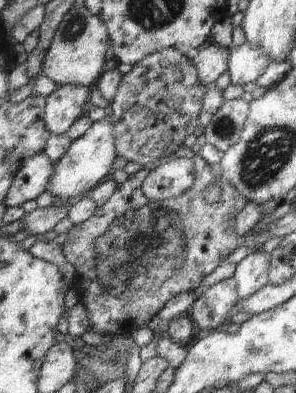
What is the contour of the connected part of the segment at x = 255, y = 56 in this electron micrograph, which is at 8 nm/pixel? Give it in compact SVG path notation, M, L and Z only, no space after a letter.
M243 42L229 52L227 62L227 74L229 85L239 85L244 87L247 83L255 82L266 68L269 57L261 51L261 47L251 49L247 43Z

